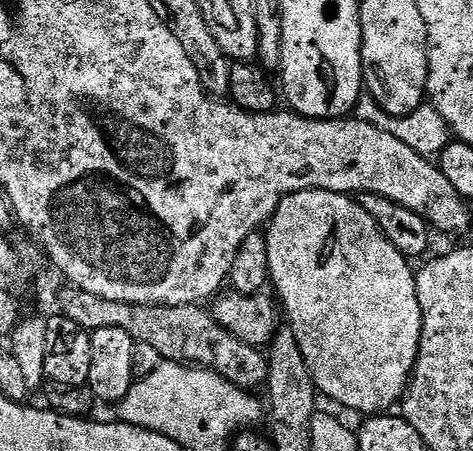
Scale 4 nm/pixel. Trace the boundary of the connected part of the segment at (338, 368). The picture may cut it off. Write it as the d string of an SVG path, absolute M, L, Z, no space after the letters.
M294 192L285 196L282 205L274 211L264 232L266 238L266 253L270 267L272 288L278 291L277 299L284 309L289 327L294 329L294 337L304 354L304 362L314 379L314 387L323 397L326 396L342 408L349 410L354 404L383 404L387 410L394 408L405 397L408 385L412 379L414 364L418 361L418 343L422 340L422 311L416 290L415 269L410 269L411 261L402 255L401 250L379 230L377 222L368 210L363 208L357 199L341 192Z

